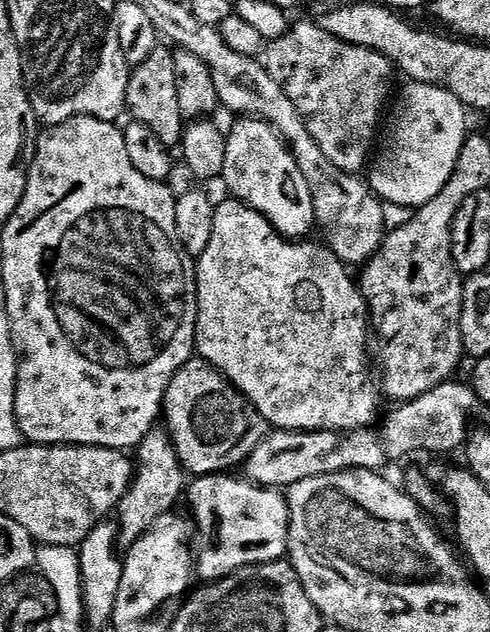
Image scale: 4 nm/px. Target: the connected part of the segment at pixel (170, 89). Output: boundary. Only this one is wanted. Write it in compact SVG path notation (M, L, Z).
M157 45L156 50L150 52L150 56L146 56L146 60L142 60L142 64L138 64L129 73L128 91L126 92L126 106L130 114L132 110L131 117L135 121L146 124L146 128L150 128L150 132L154 132L154 136L158 136L158 140L162 140L162 144L169 148L179 147L183 143L186 125L182 116L182 108L178 108L178 80L174 80L175 59L175 53L167 45Z

